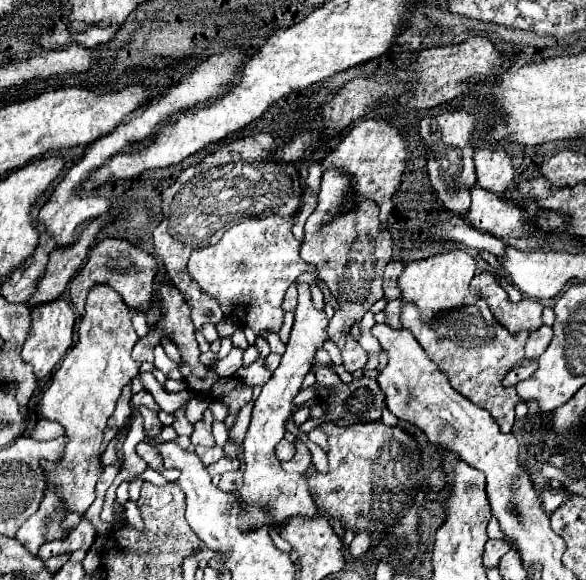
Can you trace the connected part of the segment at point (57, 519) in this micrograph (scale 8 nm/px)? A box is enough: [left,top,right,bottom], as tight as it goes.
[38,286,140,542]

